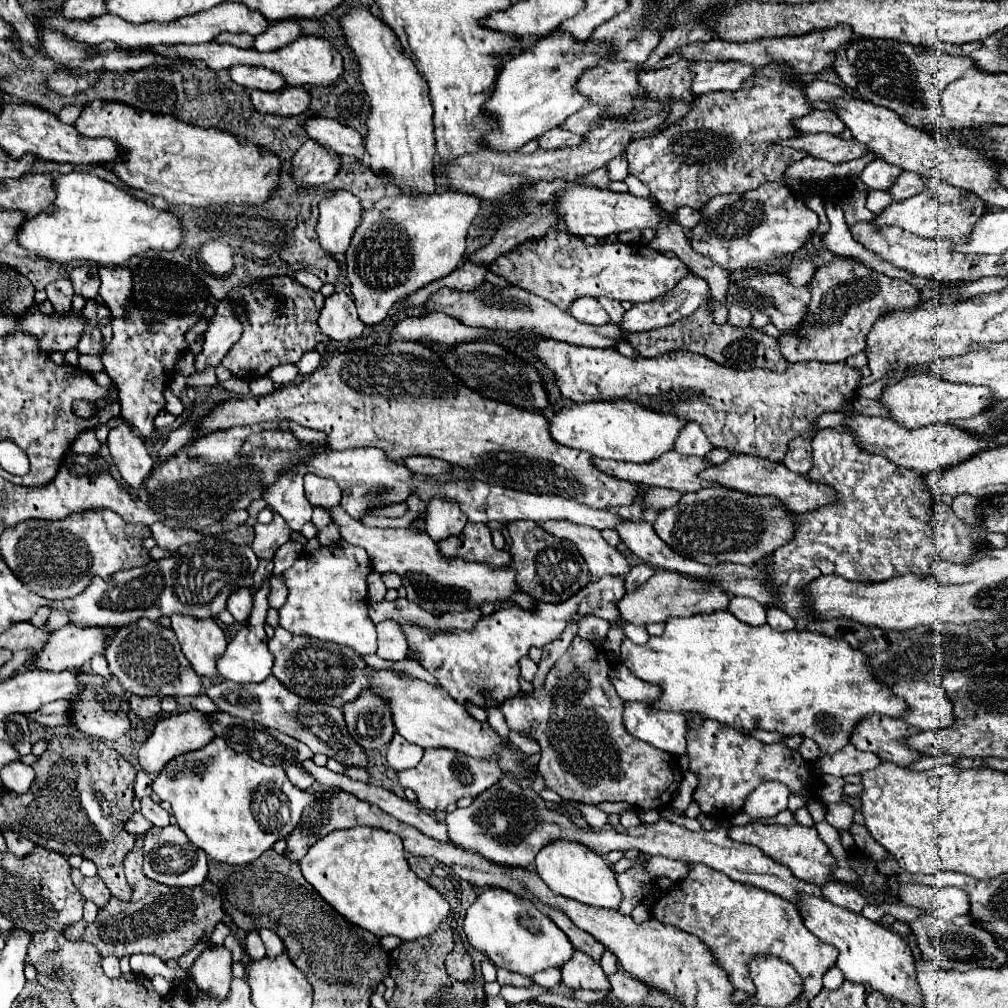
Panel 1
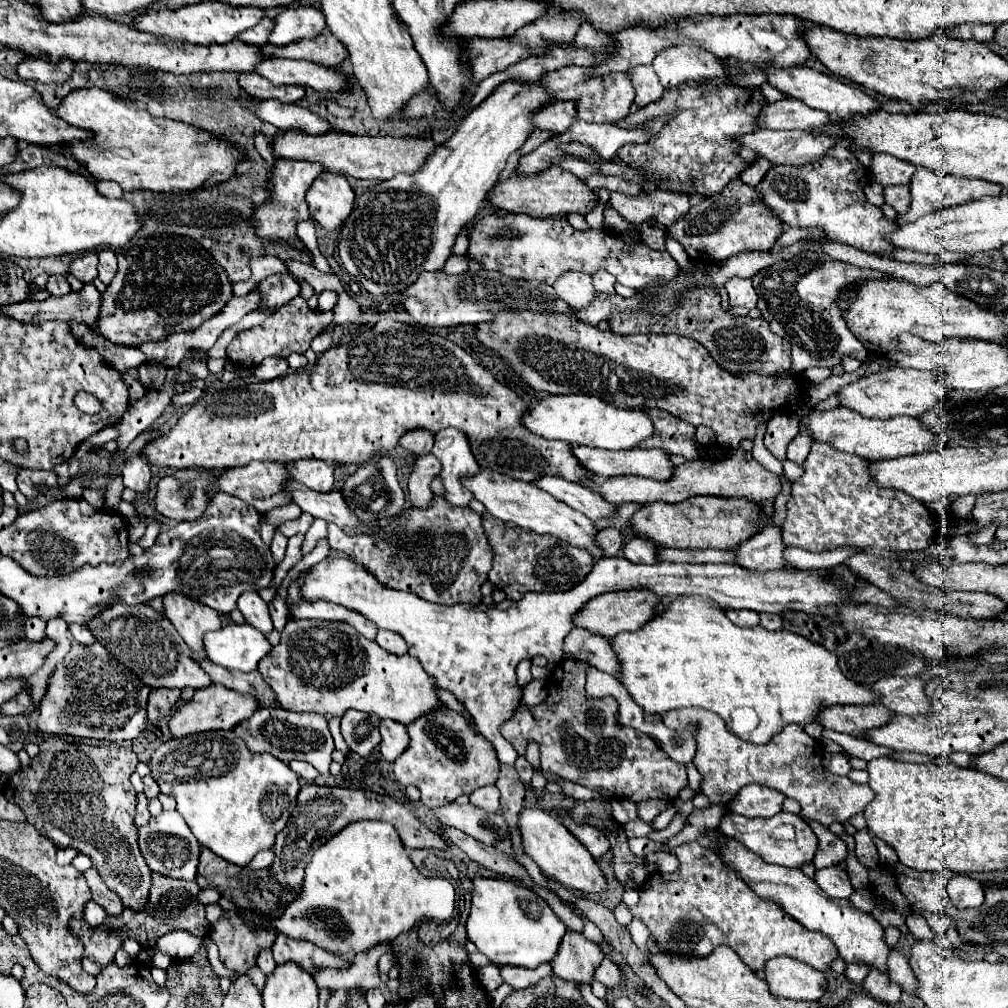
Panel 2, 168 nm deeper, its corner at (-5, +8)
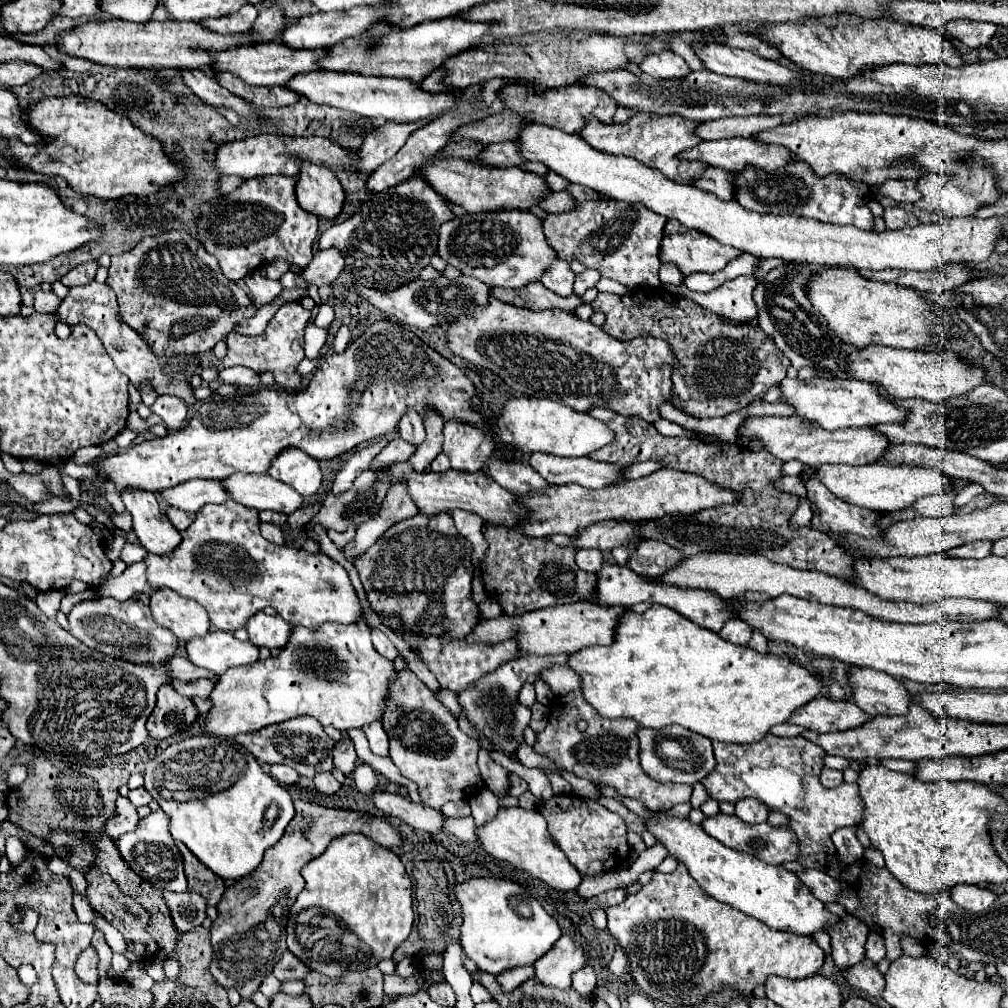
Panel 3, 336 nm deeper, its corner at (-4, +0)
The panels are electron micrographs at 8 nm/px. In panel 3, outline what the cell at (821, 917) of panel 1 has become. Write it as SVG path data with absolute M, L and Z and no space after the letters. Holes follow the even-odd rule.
M658 812L656 818L646 818L644 824L646 830L654 834L654 838L668 850L668 854L686 866L688 874L698 882L698 886L718 902L734 906L736 910L762 920L770 928L788 930L798 936L812 936L814 932L838 922L838 916L830 914L824 904L808 892L808 888L794 872L764 864L750 854L722 846L722 842L710 838L698 824L692 824L688 818L666 816Z

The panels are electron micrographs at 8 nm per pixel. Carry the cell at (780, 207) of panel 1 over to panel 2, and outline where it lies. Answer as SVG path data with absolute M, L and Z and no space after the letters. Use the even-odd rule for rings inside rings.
M733 180L731 186L725 186L719 194L705 196L699 204L691 206L685 218L675 222L669 228L669 234L677 238L685 252L695 262L723 262L733 254L743 250L769 250L775 246L777 238L783 234L783 222L759 202L759 194L755 188L747 186L745 182Z

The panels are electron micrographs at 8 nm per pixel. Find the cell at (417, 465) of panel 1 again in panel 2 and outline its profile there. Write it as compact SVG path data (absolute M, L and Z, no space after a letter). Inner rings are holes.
M411 430L407 432L399 444L415 458L421 458L421 456L427 456L431 454L431 448L433 448L433 434L429 430Z

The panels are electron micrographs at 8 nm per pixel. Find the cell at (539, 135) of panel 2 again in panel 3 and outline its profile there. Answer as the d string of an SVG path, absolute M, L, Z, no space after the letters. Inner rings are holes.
M498 142L498 144L488 144L488 148L482 150L480 154L484 164L498 166L498 168L510 168L510 166L520 166L526 160L518 152L516 142Z

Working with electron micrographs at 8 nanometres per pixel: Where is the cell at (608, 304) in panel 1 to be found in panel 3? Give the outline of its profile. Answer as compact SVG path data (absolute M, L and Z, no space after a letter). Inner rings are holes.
M584 270L582 274L576 274L576 280L574 280L574 294L576 294L576 296L582 296L588 288L594 288L598 280L600 280L598 270Z

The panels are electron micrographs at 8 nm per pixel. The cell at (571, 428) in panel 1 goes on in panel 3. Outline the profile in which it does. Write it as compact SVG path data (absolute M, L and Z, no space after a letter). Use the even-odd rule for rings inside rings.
M510 398L496 420L498 438L516 452L530 456L534 452L554 456L586 456L614 440L612 430L586 412L576 412L570 406L552 402L550 398Z

